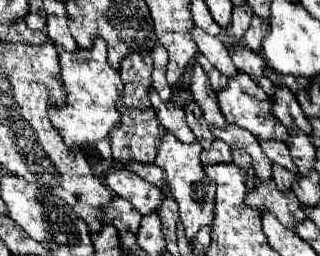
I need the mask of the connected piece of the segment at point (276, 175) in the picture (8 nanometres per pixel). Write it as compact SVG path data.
M272 165L272 179L276 181L276 185L282 189L282 191L290 191L290 185L294 183L294 179L296 179L296 175L294 173L290 173L288 169L284 169L284 167L280 167L280 165Z

